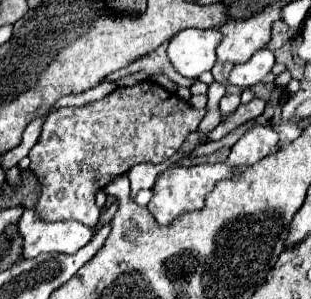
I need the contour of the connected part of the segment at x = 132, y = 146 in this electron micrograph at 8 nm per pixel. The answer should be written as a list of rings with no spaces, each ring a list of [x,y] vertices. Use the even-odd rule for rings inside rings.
[[[155,82],[117,88],[109,96],[81,108],[53,110],[43,122],[37,144],[29,152],[29,168],[43,186],[35,208],[37,214],[49,222],[77,220],[93,228],[101,212],[95,206],[95,192],[135,164],[161,164],[171,158],[203,116],[205,110],[193,110],[177,94],[167,92]]]

